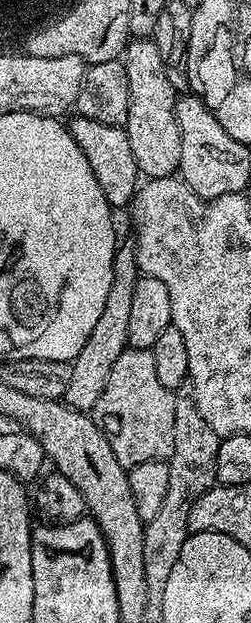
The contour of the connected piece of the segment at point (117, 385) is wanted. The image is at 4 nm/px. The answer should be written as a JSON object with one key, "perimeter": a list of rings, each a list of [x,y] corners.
{"perimeter":[[[127,347],[116,359],[112,371],[108,375],[108,384],[104,386],[104,395],[96,399],[92,416],[96,427],[104,431],[108,444],[112,447],[112,455],[120,459],[120,463],[129,470],[134,465],[149,461],[166,461],[174,454],[174,428],[176,427],[175,390],[164,387],[156,376],[156,359],[149,349],[132,349]]]}

